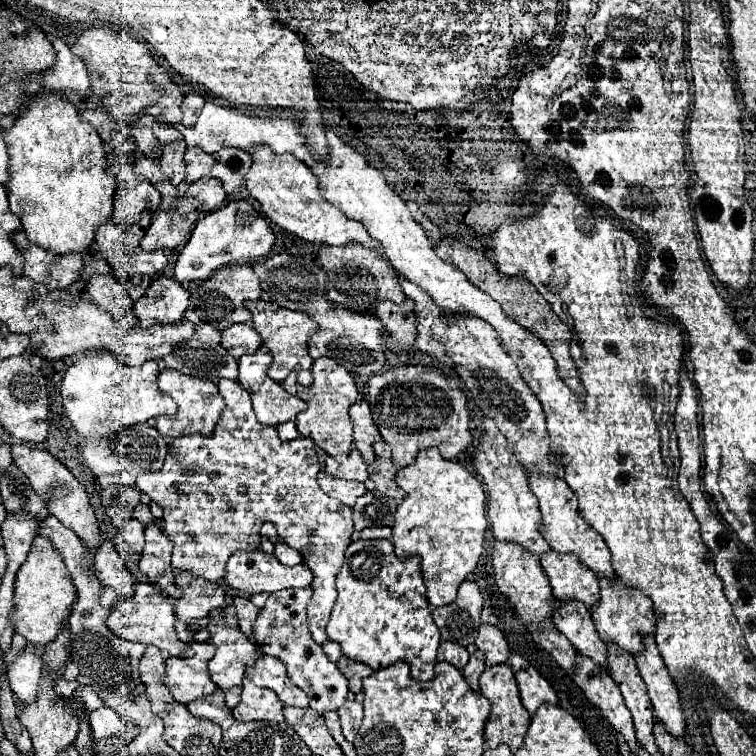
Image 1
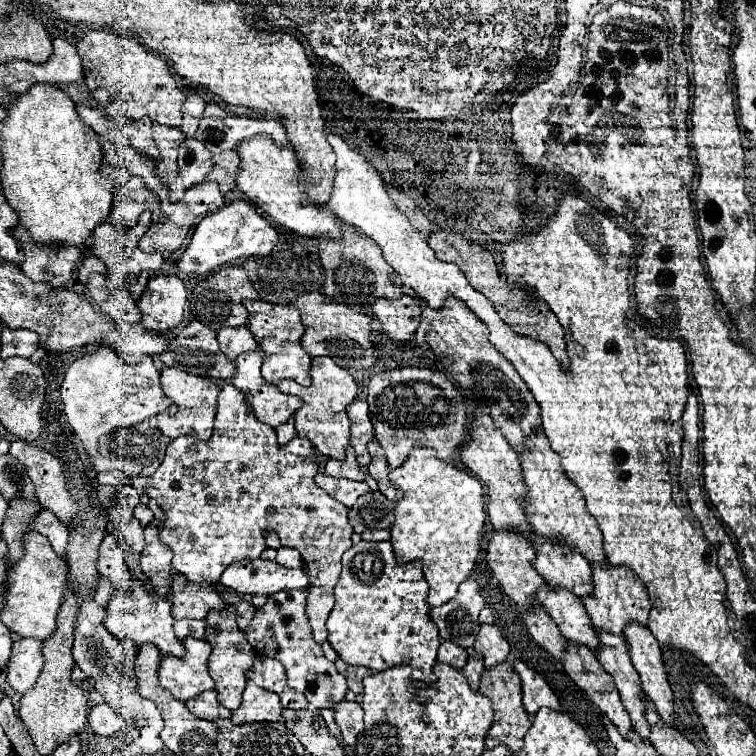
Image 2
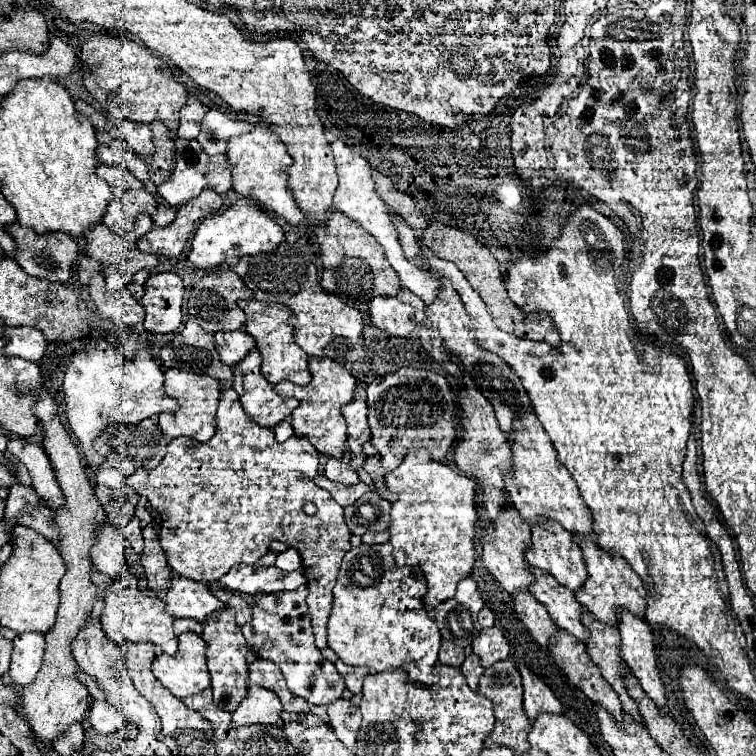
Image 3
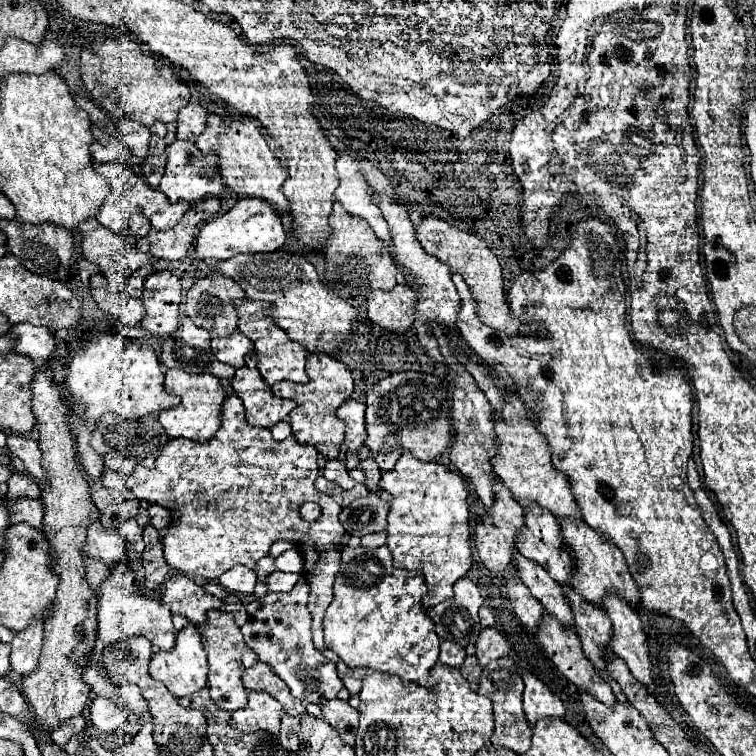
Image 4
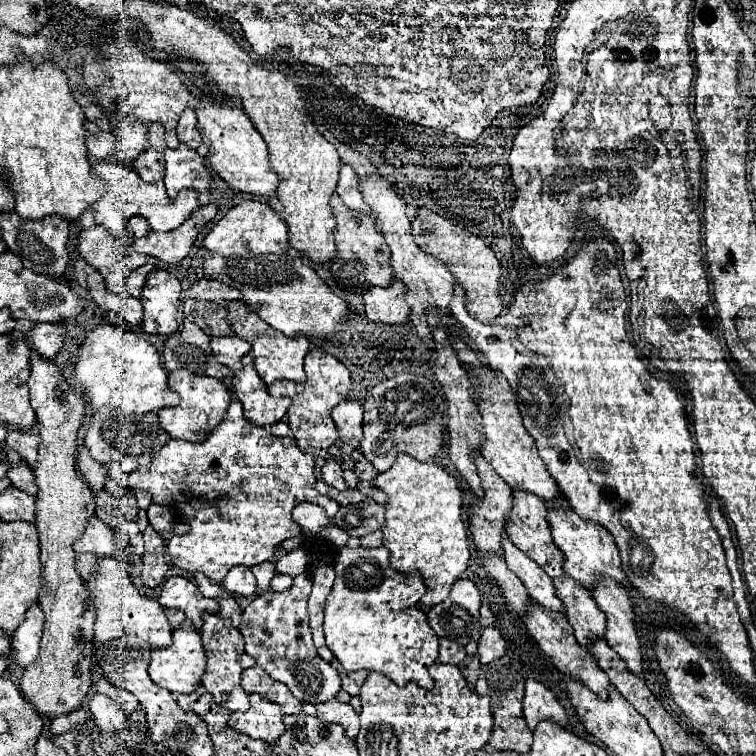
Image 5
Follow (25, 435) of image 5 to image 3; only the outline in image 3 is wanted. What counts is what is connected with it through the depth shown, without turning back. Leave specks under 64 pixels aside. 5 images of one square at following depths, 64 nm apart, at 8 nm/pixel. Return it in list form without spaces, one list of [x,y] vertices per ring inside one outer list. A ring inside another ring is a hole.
[[[12,438],[8,440],[8,450],[26,464],[32,476],[32,486],[38,492],[38,496],[48,504],[48,508],[60,508],[64,504],[64,500],[60,498],[60,486],[54,478],[52,464],[42,446],[32,444],[24,438]]]

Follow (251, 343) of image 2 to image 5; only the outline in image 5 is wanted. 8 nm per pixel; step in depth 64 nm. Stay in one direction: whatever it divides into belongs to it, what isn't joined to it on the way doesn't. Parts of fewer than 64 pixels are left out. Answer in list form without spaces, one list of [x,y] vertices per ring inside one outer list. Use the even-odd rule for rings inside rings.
[[[230,334],[230,336],[224,336],[224,338],[212,338],[210,342],[212,346],[212,352],[214,352],[214,358],[228,366],[232,372],[240,370],[242,368],[242,356],[250,350],[250,344],[242,338],[238,338],[236,334]]]

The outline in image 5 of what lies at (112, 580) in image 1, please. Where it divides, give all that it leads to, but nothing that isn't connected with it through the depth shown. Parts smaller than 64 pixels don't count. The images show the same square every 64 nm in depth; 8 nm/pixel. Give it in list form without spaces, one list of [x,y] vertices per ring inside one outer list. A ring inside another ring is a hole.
[[[90,516],[90,520],[86,522],[86,528],[84,528],[84,534],[74,544],[74,550],[92,552],[98,558],[116,557],[118,548],[114,544],[114,530],[110,526],[106,526],[98,516]]]

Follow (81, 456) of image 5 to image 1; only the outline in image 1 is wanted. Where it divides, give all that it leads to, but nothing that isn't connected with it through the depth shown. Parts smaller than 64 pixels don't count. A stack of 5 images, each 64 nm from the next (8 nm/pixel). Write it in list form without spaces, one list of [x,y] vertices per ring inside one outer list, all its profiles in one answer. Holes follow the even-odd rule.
[[[110,350],[86,354],[66,370],[60,386],[62,404],[66,416],[70,418],[68,422],[72,422],[71,426],[76,428],[83,440],[96,442],[106,434],[118,432],[140,422],[148,422],[158,414],[176,412],[174,400],[160,392],[156,376],[158,364],[154,360],[146,360],[146,364],[132,368],[122,364]]]

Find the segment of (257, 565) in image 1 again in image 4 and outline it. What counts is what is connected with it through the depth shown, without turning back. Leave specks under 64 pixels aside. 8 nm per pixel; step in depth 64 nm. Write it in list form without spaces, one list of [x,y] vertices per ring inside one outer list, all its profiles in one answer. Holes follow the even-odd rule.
[[[242,564],[230,568],[228,572],[224,572],[224,574],[218,578],[218,582],[220,582],[226,590],[236,592],[236,594],[252,594],[252,590],[254,590],[254,586],[256,586],[256,580],[258,580],[258,578],[256,578],[254,570],[242,566]],[[272,572],[266,582],[268,582],[268,588],[270,588],[272,592],[290,592],[298,580],[300,580],[300,574]]]

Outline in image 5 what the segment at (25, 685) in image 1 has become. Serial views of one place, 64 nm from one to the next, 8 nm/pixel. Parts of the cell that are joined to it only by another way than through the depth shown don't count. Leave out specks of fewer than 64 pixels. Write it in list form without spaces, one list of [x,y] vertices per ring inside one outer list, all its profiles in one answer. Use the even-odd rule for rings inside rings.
[[[34,602],[26,610],[26,620],[12,634],[12,640],[14,640],[12,660],[18,666],[26,668],[28,664],[32,664],[36,660],[38,648],[40,648],[40,638],[42,638],[42,626],[44,626],[44,614],[42,614],[40,604]]]

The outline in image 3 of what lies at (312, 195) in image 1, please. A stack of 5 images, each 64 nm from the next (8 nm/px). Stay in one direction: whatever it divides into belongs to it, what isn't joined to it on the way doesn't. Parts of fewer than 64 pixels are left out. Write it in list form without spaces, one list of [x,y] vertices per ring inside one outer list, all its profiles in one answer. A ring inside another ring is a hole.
[[[260,128],[260,130],[254,130],[250,134],[232,136],[230,144],[226,148],[226,158],[228,158],[228,166],[232,170],[232,188],[238,194],[252,198],[252,200],[258,200],[264,210],[278,214],[280,218],[284,218],[292,226],[310,228],[310,224],[306,222],[306,216],[302,212],[298,212],[296,200],[290,194],[290,190],[286,188],[286,182],[288,182],[286,166],[292,166],[292,158],[288,156],[286,146],[278,142],[278,136],[274,136],[272,130]]]

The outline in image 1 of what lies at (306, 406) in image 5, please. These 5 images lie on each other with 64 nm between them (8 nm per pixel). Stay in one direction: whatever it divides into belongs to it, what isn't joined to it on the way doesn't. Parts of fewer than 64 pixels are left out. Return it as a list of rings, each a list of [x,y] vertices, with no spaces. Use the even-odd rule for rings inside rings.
[[[312,370],[314,382],[308,388],[302,388],[292,376],[288,376],[290,382],[286,382],[286,390],[298,398],[302,398],[308,408],[302,410],[302,414],[296,416],[296,428],[300,436],[312,438],[318,448],[322,448],[328,456],[334,460],[342,460],[348,456],[352,446],[352,420],[348,416],[348,408],[356,402],[358,390],[352,382],[350,374],[342,374],[342,370]]]

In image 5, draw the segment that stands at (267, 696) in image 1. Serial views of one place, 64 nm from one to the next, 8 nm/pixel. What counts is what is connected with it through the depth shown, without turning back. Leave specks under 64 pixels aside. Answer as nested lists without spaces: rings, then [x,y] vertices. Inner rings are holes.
[[[250,694],[250,710],[232,712],[228,726],[254,740],[266,740],[268,744],[274,744],[284,732],[282,708],[278,708],[274,702],[262,700],[258,694]]]

